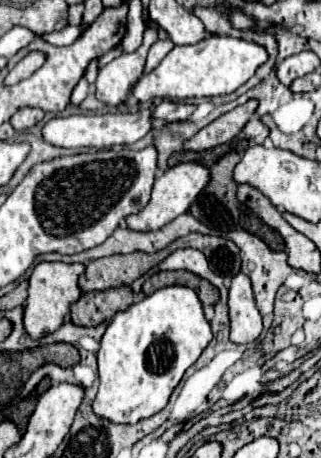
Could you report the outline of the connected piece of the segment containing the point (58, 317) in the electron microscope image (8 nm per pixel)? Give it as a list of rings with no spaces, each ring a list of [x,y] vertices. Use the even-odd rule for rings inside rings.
[[[42,261],[34,267],[30,275],[28,299],[24,305],[24,327],[32,339],[50,335],[64,323],[64,317],[70,313],[70,305],[78,301],[82,293],[78,287],[78,279],[84,271],[86,267],[82,263],[62,263],[62,261],[52,261],[52,263]]]

